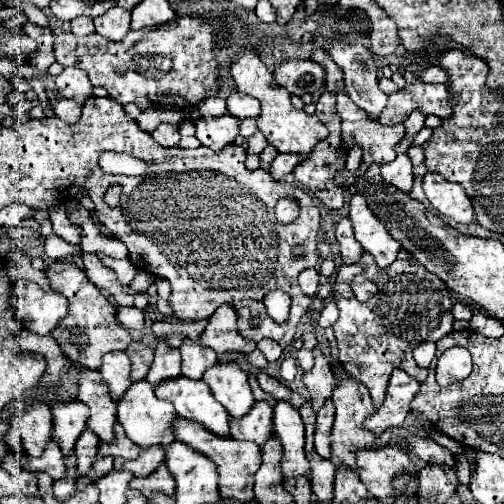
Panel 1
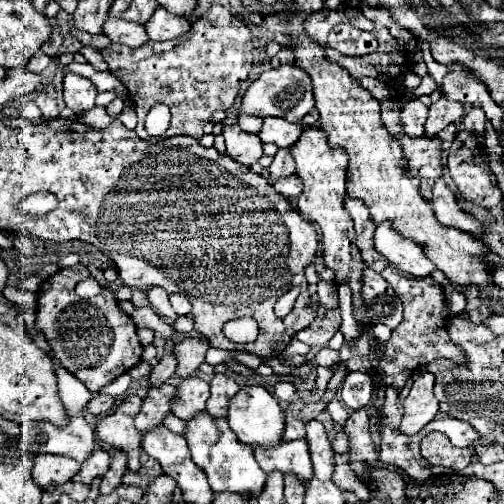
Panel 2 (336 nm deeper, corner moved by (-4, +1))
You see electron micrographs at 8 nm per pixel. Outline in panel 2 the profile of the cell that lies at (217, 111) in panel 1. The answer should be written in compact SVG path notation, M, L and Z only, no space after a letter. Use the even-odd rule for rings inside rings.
M240 115L238 117L238 125L240 125L242 131L258 135L260 133L260 127L262 127L262 119L260 117L252 117L252 115Z

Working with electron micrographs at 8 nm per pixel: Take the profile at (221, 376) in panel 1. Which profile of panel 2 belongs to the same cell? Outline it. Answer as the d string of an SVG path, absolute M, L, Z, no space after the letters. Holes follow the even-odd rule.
M260 385L256 387L246 387L238 391L236 397L230 401L228 409L228 425L236 433L238 441L250 447L276 447L282 441L284 435L284 413L278 405L278 401Z

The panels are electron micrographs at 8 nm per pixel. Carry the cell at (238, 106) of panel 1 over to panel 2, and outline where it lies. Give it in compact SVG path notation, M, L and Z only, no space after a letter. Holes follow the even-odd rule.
M268 117L264 119L264 125L258 137L262 143L274 143L278 147L292 147L292 143L296 143L302 131L304 131L302 123L288 123L284 119Z

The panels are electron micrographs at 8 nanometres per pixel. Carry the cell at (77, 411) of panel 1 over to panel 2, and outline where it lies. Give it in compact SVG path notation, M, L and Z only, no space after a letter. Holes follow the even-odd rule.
M96 447L96 451L92 453L92 457L88 457L88 459L82 463L80 473L76 473L76 475L72 477L72 481L90 485L96 477L102 477L104 471L108 471L108 463L110 463L110 455L108 455L104 449Z

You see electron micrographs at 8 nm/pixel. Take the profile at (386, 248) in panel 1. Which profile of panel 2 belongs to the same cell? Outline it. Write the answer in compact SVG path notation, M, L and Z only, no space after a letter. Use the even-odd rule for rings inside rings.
M388 223L376 227L374 243L376 251L382 253L388 259L388 263L398 265L402 271L414 277L428 277L436 271L434 263L424 255L424 249L420 249L420 243L402 237Z

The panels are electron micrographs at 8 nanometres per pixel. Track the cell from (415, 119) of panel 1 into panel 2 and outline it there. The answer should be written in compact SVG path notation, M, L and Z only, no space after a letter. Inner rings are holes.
M438 99L436 103L430 105L430 115L426 121L426 135L434 137L438 135L448 123L456 123L460 121L464 115L464 107L462 103L456 101L448 101L448 99Z

